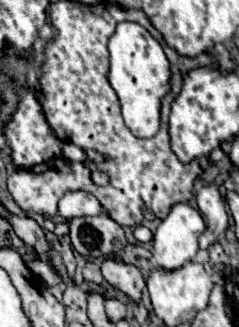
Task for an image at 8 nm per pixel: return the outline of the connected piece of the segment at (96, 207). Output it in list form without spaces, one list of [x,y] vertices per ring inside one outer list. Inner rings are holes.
[[[68,191],[64,193],[62,201],[58,203],[58,213],[64,219],[84,217],[84,215],[100,215],[104,209],[100,207],[98,199],[86,191]]]

